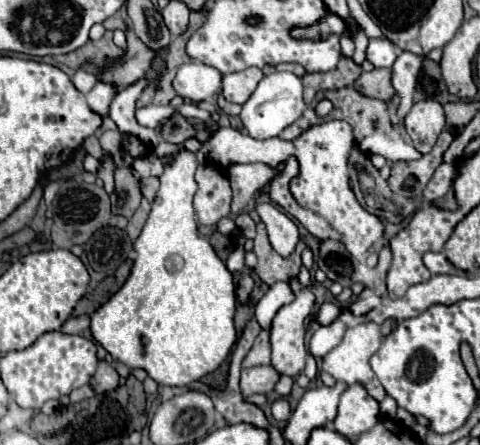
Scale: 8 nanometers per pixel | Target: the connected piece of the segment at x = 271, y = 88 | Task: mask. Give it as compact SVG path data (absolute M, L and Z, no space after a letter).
M274 72L260 80L252 96L242 104L242 124L248 130L252 138L266 140L278 136L286 126L290 126L300 114L304 112L304 100L302 100L302 82L292 72Z

